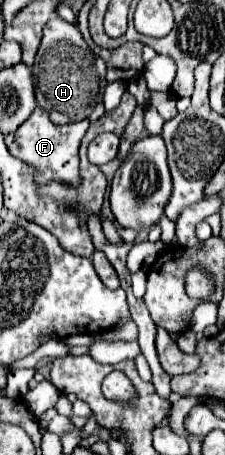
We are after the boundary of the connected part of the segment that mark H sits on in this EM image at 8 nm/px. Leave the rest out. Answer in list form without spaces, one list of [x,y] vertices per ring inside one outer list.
[[[51,18],[43,28],[43,40],[33,64],[33,82],[37,106],[43,108],[53,124],[71,124],[85,120],[93,108],[103,102],[107,88],[107,66],[83,40],[81,32],[63,18]]]

